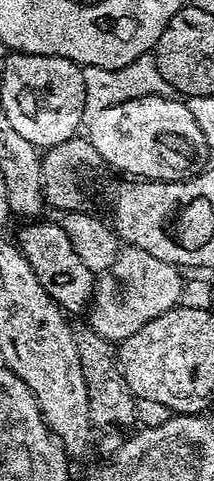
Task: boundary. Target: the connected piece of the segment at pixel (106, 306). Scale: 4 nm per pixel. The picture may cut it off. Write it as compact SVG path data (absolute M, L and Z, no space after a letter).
M124 247L111 269L98 277L89 309L89 327L104 340L121 342L129 338L129 334L137 334L137 330L147 322L153 322L153 318L176 307L182 301L184 283L184 273L176 265L161 262L161 258L153 258L153 254L145 254L145 250L140 248Z

